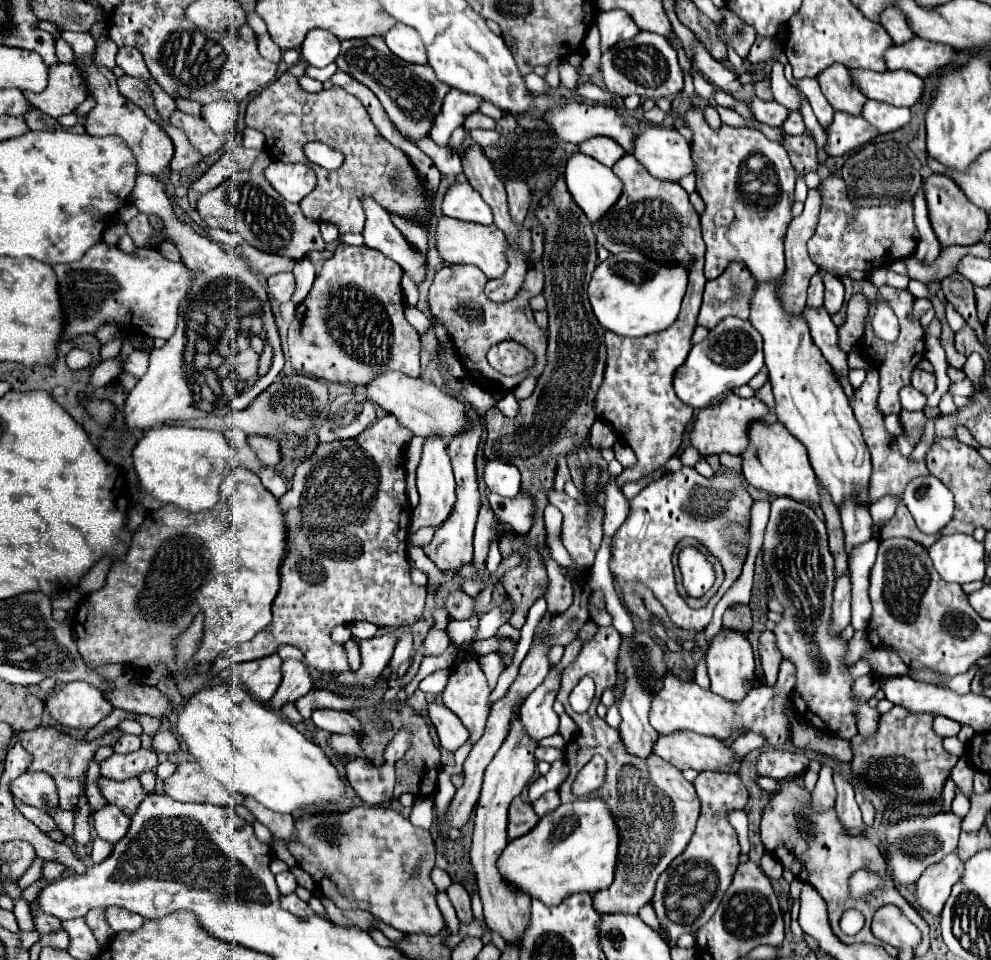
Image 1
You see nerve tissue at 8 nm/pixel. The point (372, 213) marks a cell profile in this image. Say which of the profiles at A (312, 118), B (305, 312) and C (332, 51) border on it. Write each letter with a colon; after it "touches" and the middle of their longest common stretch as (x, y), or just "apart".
A: touches (363, 210)
B: touches (385, 255)
C: apart

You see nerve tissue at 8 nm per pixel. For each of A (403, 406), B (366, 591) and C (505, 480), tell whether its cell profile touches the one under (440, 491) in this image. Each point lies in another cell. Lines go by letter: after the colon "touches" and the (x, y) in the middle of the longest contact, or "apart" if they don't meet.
A: touches (437, 434)
B: touches (410, 520)
C: apart

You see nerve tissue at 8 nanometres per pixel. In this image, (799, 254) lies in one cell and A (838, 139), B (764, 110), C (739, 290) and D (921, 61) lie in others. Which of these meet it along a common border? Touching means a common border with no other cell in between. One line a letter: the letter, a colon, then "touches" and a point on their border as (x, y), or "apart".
A: apart
B: apart
C: apart
D: apart

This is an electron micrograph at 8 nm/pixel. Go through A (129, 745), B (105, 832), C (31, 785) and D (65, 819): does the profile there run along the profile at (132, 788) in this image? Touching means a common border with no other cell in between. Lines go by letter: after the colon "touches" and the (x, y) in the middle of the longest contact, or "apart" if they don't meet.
A: apart
B: touches (120, 809)
C: apart
D: apart

